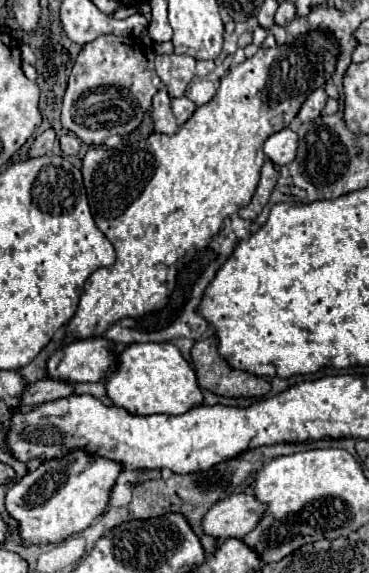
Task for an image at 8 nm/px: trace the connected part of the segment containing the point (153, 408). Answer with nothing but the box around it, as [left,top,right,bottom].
[106,342,204,414]

